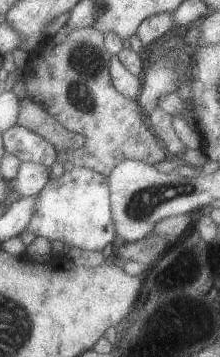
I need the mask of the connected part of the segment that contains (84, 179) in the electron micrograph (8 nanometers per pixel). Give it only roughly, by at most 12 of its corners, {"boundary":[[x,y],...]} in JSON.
{"boundary":[[49,178],[26,227],[93,252],[116,244],[106,178]]}

